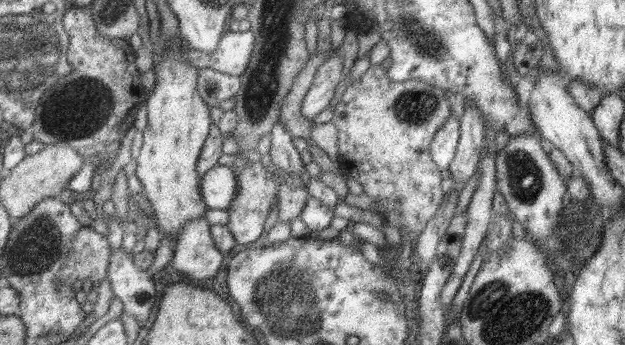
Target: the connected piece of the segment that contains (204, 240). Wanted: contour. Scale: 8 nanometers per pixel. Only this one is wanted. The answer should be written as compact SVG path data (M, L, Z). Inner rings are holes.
M206 218L187 220L174 240L171 267L181 276L203 280L213 276L223 260L227 255L214 245Z

